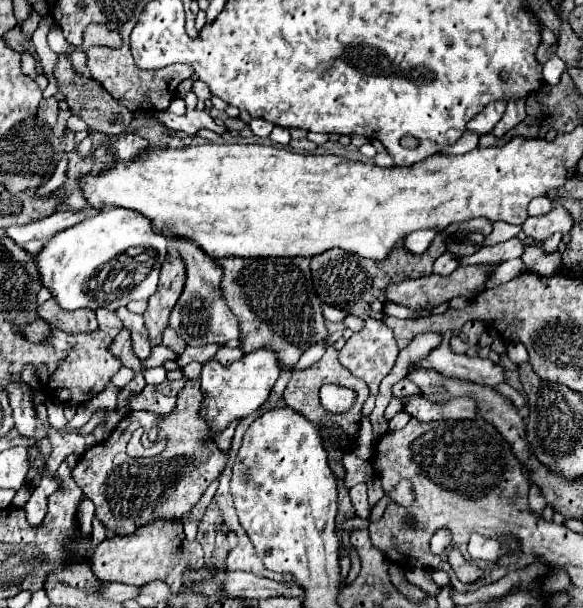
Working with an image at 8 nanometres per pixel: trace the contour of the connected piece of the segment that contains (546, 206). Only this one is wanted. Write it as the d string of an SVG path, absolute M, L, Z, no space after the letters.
M539 197L528 205L528 214L530 216L539 216L547 214L551 210L551 200L546 197Z

